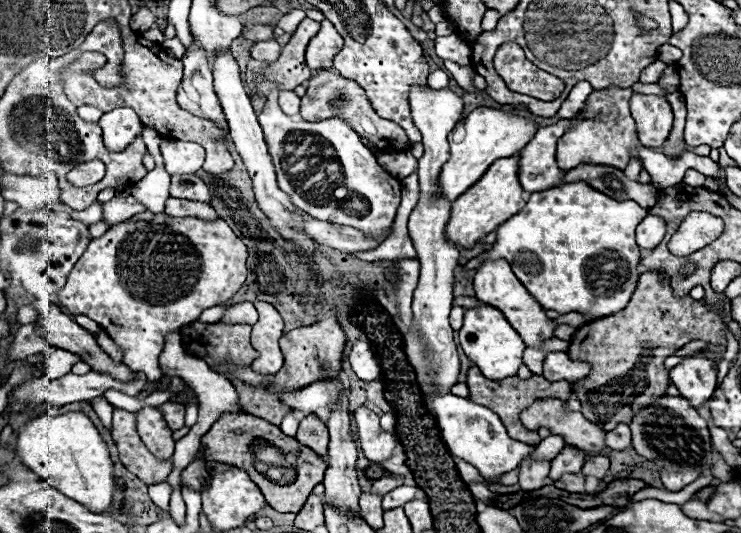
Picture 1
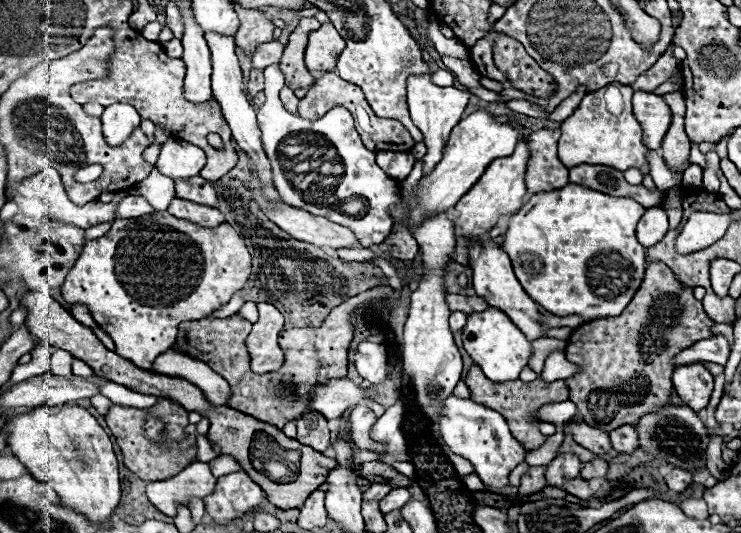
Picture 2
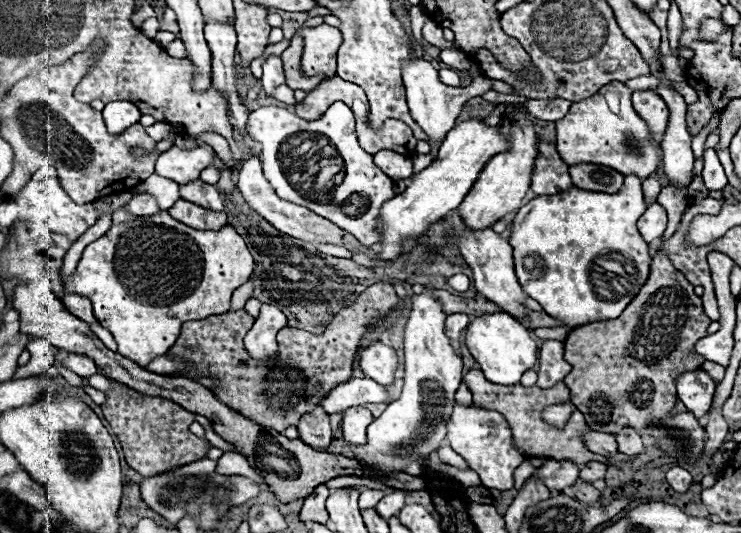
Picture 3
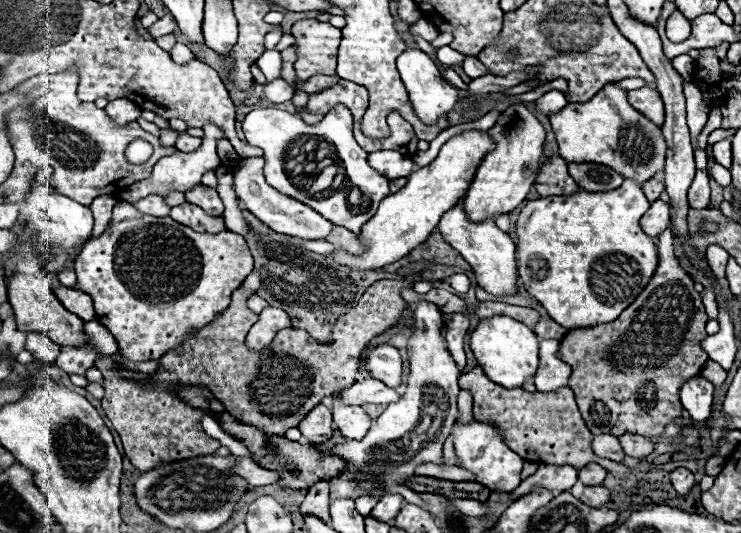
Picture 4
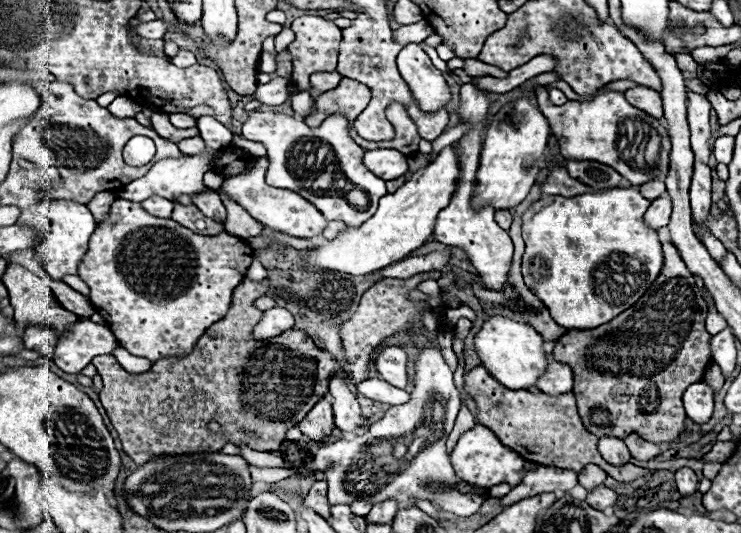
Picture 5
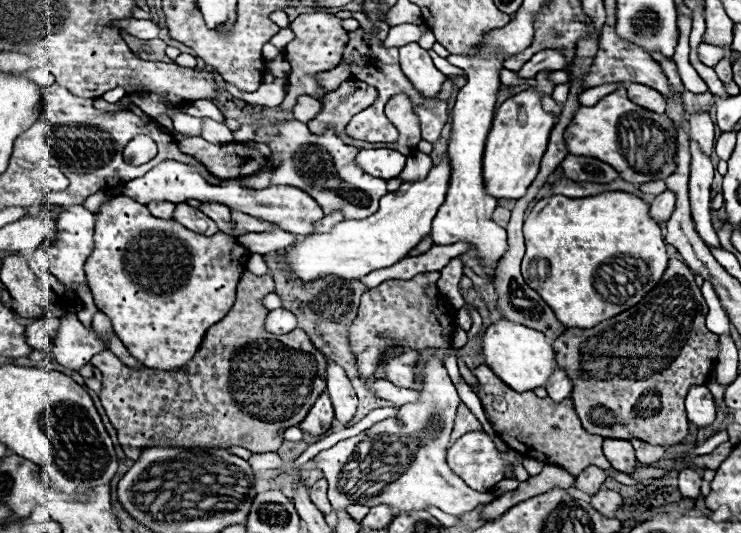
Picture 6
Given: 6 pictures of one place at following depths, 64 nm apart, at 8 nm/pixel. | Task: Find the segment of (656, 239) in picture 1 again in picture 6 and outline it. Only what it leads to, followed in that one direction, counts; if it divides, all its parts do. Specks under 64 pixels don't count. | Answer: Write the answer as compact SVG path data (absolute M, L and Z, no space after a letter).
M664 190L662 194L658 194L650 206L650 216L662 224L670 218L672 210L674 210L674 202L676 202L676 196L670 192L670 190Z

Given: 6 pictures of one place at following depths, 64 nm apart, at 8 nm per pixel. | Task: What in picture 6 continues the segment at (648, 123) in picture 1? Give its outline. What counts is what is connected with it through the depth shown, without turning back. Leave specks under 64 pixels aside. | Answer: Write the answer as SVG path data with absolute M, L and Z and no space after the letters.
M630 84L628 86L628 98L632 102L636 102L638 106L644 106L644 108L658 112L658 114L664 114L664 110L666 110L666 98L660 92L652 90L644 84Z

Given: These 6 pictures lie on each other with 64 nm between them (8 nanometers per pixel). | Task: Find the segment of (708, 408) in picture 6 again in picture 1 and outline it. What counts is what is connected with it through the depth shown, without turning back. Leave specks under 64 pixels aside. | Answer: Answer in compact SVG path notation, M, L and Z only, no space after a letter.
M690 356L670 370L672 384L694 408L706 404L716 390L714 362L704 356Z

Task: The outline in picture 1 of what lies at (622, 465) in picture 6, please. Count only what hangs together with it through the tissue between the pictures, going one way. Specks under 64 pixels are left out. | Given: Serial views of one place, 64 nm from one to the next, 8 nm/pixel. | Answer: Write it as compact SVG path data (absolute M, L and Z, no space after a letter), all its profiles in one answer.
M546 398L534 402L528 410L520 414L520 420L528 430L538 430L542 426L548 426L552 434L562 436L566 444L572 444L584 452L594 452L594 454L602 452L606 448L604 430L588 422L580 412L564 410L564 404L566 402L558 398Z

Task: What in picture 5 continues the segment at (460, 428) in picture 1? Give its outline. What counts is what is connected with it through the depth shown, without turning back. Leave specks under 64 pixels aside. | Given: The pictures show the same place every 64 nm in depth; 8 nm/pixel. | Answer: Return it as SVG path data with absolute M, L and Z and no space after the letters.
M478 424L474 426L472 430L464 432L458 440L458 444L454 446L452 454L450 454L450 460L452 460L452 466L456 470L456 474L468 482L470 486L476 486L476 488L492 488L500 482L508 482L512 486L520 484L520 472L524 468L524 458L520 458L520 454L516 454L514 450L508 450L508 446L504 446L496 434Z

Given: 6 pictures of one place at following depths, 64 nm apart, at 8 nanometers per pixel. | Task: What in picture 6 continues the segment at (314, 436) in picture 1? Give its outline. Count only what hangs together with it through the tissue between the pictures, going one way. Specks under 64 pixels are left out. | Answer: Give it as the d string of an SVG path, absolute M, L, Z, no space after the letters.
M324 392L320 394L320 398L314 402L314 406L310 408L308 416L298 424L304 432L312 434L312 436L320 436L326 430L330 430L334 420L334 408L330 402L330 396Z

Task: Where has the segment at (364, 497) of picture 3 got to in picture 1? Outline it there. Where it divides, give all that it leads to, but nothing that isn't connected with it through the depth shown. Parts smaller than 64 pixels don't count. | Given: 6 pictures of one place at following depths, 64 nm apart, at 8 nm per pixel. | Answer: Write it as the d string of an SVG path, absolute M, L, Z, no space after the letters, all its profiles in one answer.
M394 474L394 476L382 476L380 480L374 480L370 492L372 492L372 494L384 496L384 494L388 494L390 490L402 486L404 482L406 482L406 478L404 478L404 476L398 476L398 474Z

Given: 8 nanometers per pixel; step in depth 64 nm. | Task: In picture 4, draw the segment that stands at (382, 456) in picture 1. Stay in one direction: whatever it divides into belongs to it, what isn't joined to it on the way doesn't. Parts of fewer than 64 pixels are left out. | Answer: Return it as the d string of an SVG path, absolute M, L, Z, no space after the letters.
M334 392L334 404L332 404L332 416L338 426L338 430L352 440L362 440L364 434L370 430L370 416L358 406L358 404L344 404L340 400L340 392Z

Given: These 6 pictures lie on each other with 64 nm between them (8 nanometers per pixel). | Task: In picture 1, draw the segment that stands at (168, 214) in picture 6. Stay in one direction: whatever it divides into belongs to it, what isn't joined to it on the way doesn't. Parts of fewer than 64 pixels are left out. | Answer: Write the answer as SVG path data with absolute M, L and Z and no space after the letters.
M114 196L110 202L104 202L104 222L106 224L116 224L116 222L124 222L136 214L146 212L146 206L140 204L136 198L128 196L128 198L120 198Z

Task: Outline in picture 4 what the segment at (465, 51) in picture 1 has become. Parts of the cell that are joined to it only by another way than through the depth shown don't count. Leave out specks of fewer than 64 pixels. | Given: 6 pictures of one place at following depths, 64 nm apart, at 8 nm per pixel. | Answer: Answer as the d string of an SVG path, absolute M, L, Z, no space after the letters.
M420 18L416 24L412 24L412 26L408 28L406 34L408 34L410 38L414 38L414 40L416 40L416 36L420 36L420 38L432 42L432 40L440 34L440 30L438 30L432 22L428 22L426 18Z

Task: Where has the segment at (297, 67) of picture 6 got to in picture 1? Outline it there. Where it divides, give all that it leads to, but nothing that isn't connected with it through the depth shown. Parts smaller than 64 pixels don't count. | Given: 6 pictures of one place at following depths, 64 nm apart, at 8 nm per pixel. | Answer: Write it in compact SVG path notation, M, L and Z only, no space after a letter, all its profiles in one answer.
M324 20L318 34L314 34L306 48L306 64L310 70L330 70L332 58L342 50L344 40L332 26L332 22Z

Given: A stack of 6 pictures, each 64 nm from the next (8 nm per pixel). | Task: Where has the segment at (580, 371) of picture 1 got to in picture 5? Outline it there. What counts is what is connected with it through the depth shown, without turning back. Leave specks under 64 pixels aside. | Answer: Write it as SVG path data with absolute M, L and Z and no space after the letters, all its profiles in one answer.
M544 341L544 351L548 356L546 374L538 380L538 388L550 396L562 396L572 390L572 370L567 364L554 360L552 352L555 341Z

